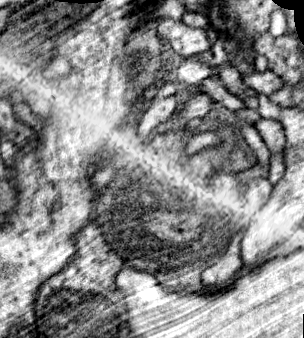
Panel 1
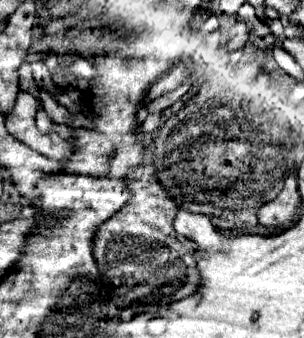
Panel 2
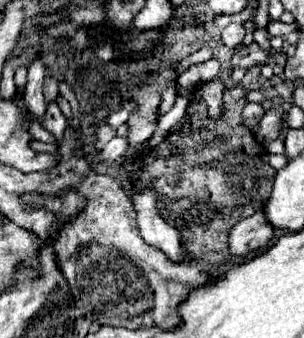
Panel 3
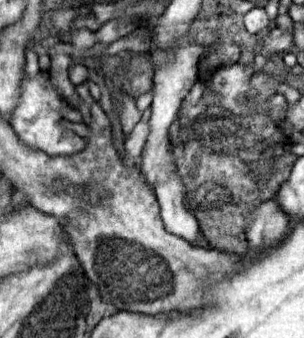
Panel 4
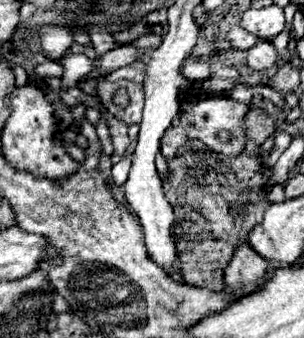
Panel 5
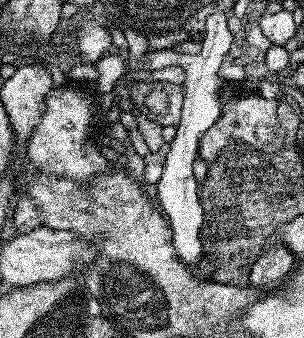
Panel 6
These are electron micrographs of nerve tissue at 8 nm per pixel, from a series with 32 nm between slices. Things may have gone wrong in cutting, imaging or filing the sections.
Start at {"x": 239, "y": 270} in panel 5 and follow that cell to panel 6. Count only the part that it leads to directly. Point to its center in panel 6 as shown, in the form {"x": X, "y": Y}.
{"x": 277, "y": 264}

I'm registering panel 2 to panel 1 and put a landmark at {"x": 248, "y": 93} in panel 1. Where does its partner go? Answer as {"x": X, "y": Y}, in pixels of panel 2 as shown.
{"x": 271, "y": 15}

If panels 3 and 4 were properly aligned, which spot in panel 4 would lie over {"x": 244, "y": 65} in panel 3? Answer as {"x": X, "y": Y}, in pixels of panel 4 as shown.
{"x": 267, "y": 53}

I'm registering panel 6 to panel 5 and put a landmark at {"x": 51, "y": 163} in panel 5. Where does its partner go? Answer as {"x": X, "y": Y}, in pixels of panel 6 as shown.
{"x": 78, "y": 162}

